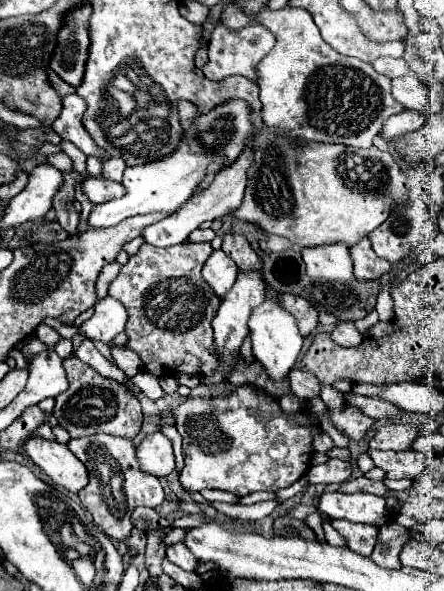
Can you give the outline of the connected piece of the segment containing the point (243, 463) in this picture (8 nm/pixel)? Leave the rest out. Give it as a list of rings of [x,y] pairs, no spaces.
[[[242,385],[234,393],[216,399],[192,399],[188,397],[176,411],[176,429],[184,439],[184,469],[180,483],[190,491],[222,489],[238,497],[254,491],[278,491],[294,483],[310,467],[312,455],[312,429],[318,427],[318,419],[304,409],[300,415],[286,415],[280,411],[278,401],[268,399],[252,391],[252,385]]]

